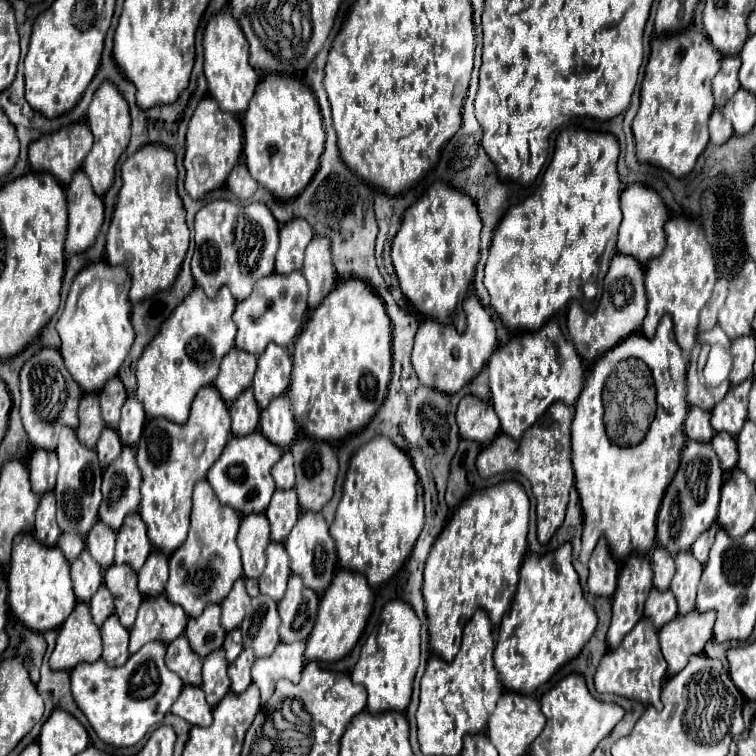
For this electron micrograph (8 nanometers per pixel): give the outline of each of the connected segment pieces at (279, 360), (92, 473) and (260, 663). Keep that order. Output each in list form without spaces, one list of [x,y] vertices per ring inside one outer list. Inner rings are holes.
[[[270,343],[266,351],[258,357],[258,369],[252,381],[252,391],[260,409],[264,409],[272,397],[282,395],[288,389],[290,371],[292,371],[290,353],[284,347]]]
[[[62,427],[60,439],[58,439],[58,459],[60,459],[60,471],[58,481],[54,487],[54,495],[58,501],[58,527],[60,531],[72,531],[84,537],[92,525],[98,521],[98,507],[102,501],[100,493],[100,481],[102,481],[102,467],[98,463],[96,451],[84,447],[78,439],[74,429]]]
[[[304,641],[292,645],[280,643],[272,655],[256,659],[252,665],[252,681],[260,689],[262,703],[270,699],[274,685],[280,679],[298,683],[302,667],[304,667]]]

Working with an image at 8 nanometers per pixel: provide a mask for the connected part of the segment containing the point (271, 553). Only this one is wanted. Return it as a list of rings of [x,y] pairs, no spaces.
[[[272,541],[266,549],[266,569],[262,573],[262,577],[258,579],[260,583],[260,593],[268,595],[274,601],[280,601],[284,597],[286,591],[286,581],[290,577],[290,563],[288,563],[288,555],[282,543]]]

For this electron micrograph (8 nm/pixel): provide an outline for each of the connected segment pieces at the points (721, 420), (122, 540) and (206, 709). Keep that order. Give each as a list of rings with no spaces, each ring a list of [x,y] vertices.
[[[750,379],[742,381],[740,385],[730,387],[724,401],[720,401],[712,409],[712,427],[716,431],[726,431],[730,435],[738,435],[740,427],[746,419],[746,407],[748,407],[748,391],[750,391]]]
[[[128,515],[128,519],[124,519],[124,527],[120,527],[120,531],[116,533],[116,555],[114,555],[114,563],[116,565],[130,565],[134,571],[140,571],[140,567],[144,565],[146,557],[152,551],[152,543],[148,539],[148,529],[146,523],[142,521],[142,517],[136,515]]]
[[[186,685],[178,699],[172,703],[170,711],[188,721],[190,725],[208,727],[212,723],[212,707],[206,703],[202,687]]]

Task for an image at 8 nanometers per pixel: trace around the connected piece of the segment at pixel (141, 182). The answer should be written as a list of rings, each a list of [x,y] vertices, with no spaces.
[[[162,143],[144,145],[122,165],[122,189],[106,237],[106,261],[112,265],[126,263],[132,275],[130,303],[170,287],[186,257],[190,237],[176,183],[176,155]]]

